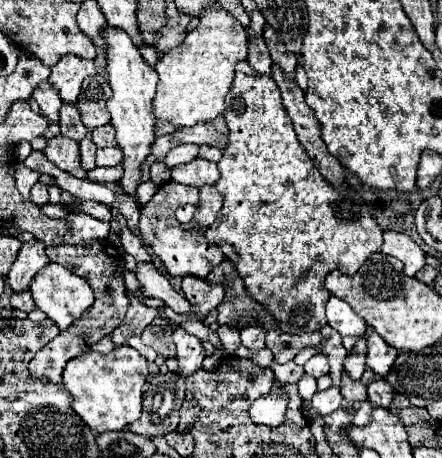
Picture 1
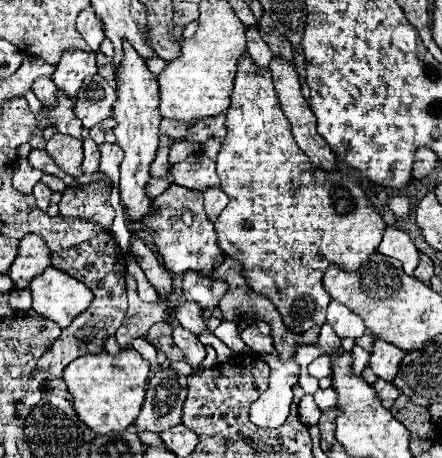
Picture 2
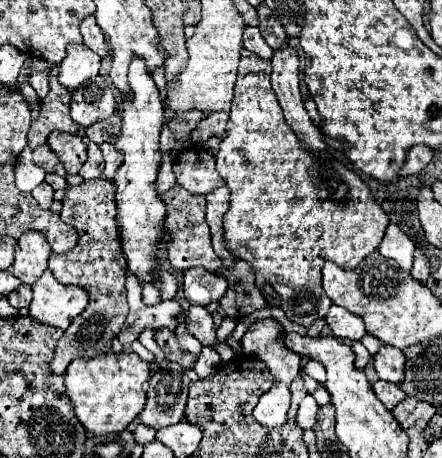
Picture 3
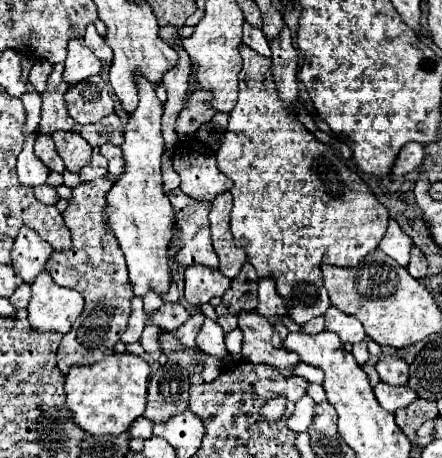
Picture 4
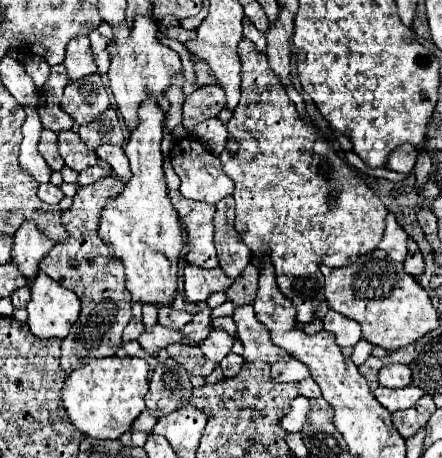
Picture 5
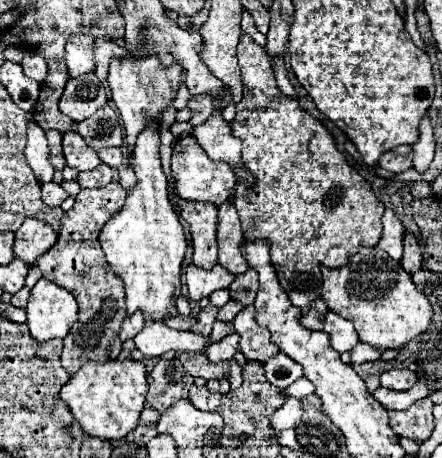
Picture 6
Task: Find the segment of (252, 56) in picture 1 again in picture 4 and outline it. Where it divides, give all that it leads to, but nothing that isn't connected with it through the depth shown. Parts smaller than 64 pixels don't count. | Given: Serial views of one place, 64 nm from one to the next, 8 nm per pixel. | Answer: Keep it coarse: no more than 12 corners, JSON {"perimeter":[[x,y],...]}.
{"perimeter":[[244,22],[242,42],[270,58],[264,32]]}

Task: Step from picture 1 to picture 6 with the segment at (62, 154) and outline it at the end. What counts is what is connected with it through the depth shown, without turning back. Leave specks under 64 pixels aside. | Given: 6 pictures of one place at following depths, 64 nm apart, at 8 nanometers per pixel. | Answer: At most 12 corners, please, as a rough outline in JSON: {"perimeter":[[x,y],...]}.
{"perimeter":[[66,132],[62,146],[68,166],[90,172],[98,154],[78,132]]}

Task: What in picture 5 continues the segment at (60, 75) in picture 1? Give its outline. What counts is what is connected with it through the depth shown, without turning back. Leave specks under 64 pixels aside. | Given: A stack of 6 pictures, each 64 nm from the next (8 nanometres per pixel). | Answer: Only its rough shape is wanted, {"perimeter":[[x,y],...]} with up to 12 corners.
{"perimeter":[[88,36],[66,46],[64,66],[70,80],[96,72]]}

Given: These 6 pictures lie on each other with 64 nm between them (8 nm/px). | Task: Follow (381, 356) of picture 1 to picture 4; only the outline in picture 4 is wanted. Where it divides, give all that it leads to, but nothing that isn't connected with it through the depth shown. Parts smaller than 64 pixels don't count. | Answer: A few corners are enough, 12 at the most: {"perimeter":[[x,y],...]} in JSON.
{"perimeter":[[394,354],[376,364],[380,382],[404,386],[408,364]]}

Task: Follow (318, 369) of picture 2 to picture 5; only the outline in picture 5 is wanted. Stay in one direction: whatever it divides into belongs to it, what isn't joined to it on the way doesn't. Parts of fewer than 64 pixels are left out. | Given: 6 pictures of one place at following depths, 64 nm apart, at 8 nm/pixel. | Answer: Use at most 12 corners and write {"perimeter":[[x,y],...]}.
{"perimeter":[[292,358],[270,364],[276,382],[308,378],[308,368]]}

